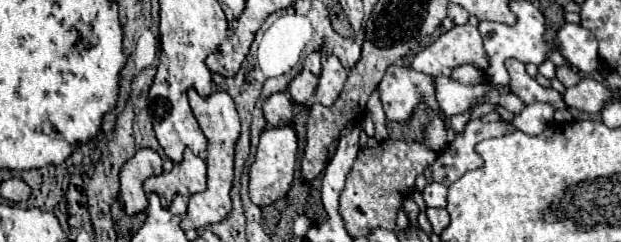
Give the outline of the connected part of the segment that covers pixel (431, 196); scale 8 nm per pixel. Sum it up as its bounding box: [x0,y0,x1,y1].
[423,181,447,207]

